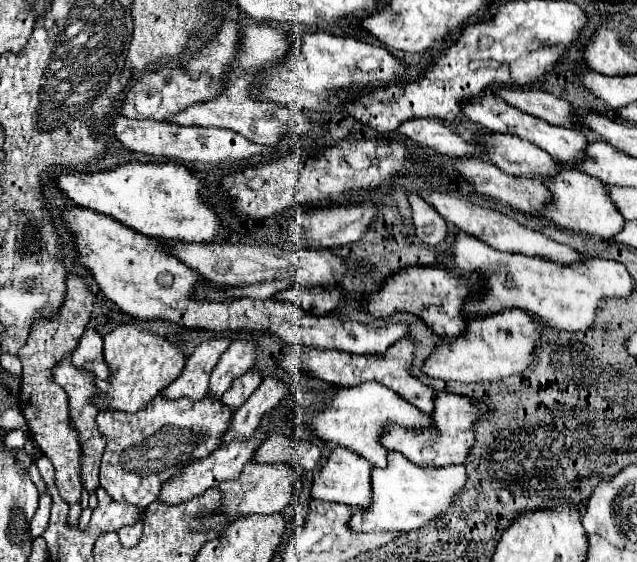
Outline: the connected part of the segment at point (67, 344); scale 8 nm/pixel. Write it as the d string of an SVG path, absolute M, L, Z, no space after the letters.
M69 273L69 277L67 277L67 293L65 293L65 299L63 299L61 307L57 309L57 313L53 313L49 317L35 319L35 323L31 327L31 333L29 333L29 339L27 339L27 343L19 351L19 359L23 363L23 379L21 379L21 391L19 391L19 401L21 401L19 409L25 415L25 419L29 421L29 437L51 459L51 463L55 467L57 489L59 489L61 497L69 505L77 503L79 497L81 497L81 441L77 439L77 431L73 431L73 425L69 423L69 399L67 399L65 391L61 391L61 387L55 383L51 369L53 369L55 361L73 347L73 337L81 337L83 335L83 331L85 331L85 327L89 323L89 317L91 317L91 309L93 309L93 293L91 293L85 277L77 275L77 273Z

